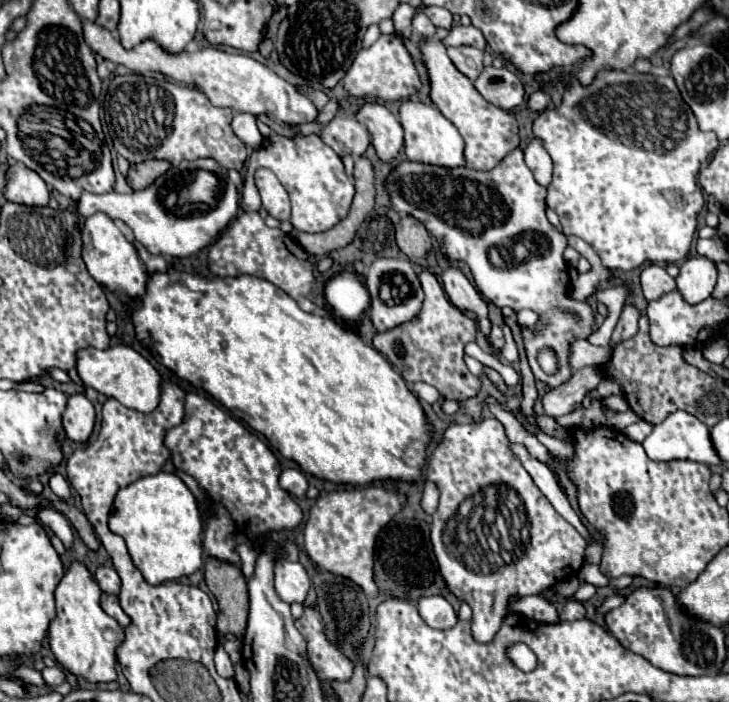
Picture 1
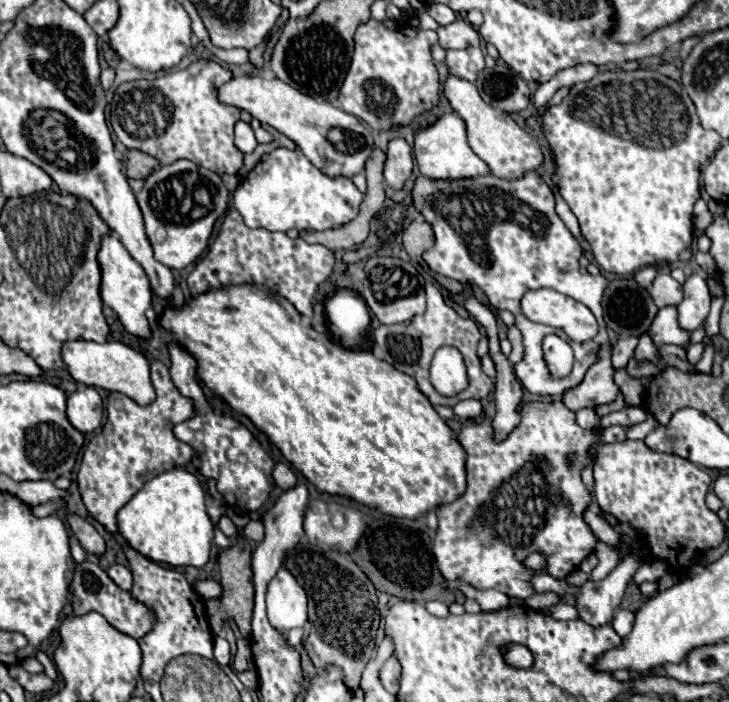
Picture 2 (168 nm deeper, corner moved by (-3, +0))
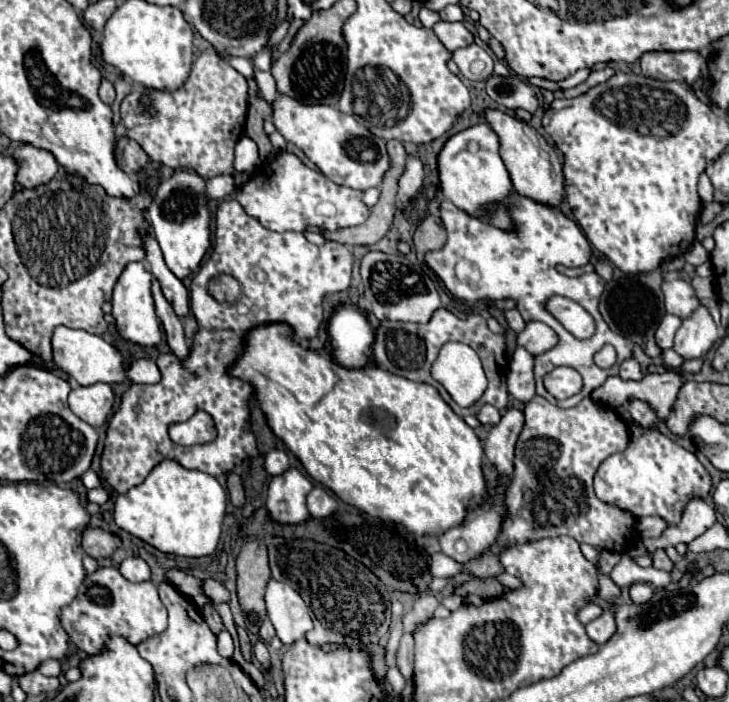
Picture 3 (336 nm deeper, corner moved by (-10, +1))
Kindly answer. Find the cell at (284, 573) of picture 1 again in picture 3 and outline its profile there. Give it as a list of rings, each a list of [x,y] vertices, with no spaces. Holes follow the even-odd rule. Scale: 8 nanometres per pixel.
[[[269,580],[265,592],[267,616],[277,632],[277,638],[289,646],[305,636],[307,630],[313,628],[313,620],[309,616],[309,608],[303,598],[285,582]]]

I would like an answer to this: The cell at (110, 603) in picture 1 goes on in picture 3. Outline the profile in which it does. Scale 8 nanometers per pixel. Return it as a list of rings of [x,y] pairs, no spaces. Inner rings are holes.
[[[111,566],[99,568],[83,580],[77,598],[59,612],[59,620],[73,644],[81,652],[95,656],[107,650],[105,636],[123,636],[127,642],[137,646],[143,640],[161,634],[167,628],[167,610],[159,600],[157,586],[153,582],[133,584]]]

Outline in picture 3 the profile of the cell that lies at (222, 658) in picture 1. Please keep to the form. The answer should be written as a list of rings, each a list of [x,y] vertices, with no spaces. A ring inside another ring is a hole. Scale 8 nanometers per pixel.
[[[221,630],[217,636],[217,650],[223,658],[231,658],[233,656],[233,640],[231,634],[227,630]]]

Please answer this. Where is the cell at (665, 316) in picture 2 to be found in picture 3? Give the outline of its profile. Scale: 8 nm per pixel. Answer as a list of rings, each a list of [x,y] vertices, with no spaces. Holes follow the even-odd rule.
[[[673,314],[663,316],[663,320],[655,332],[655,342],[661,350],[673,346],[673,338],[675,338],[675,332],[679,330],[679,324],[681,324],[681,320],[677,316],[673,316]]]

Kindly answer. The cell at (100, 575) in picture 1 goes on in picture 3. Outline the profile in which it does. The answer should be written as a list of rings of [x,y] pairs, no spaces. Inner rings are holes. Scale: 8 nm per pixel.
[[[127,558],[121,562],[119,570],[129,582],[145,582],[151,578],[149,564],[143,558]]]

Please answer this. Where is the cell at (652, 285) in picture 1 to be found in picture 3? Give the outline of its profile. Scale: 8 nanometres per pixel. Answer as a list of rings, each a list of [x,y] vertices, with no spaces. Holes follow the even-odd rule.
[[[671,276],[663,282],[663,294],[665,294],[667,312],[673,316],[679,316],[681,320],[691,316],[691,312],[695,312],[695,308],[699,308],[699,300],[697,300],[691,284],[677,276]]]

